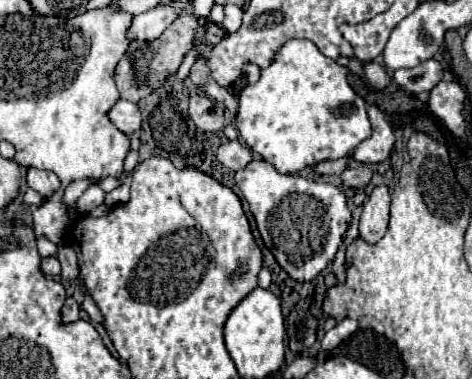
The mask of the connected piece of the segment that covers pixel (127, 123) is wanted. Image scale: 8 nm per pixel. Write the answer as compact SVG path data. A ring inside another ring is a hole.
M119 99L111 109L109 109L109 121L125 135L133 135L135 131L141 129L141 113L135 103Z

